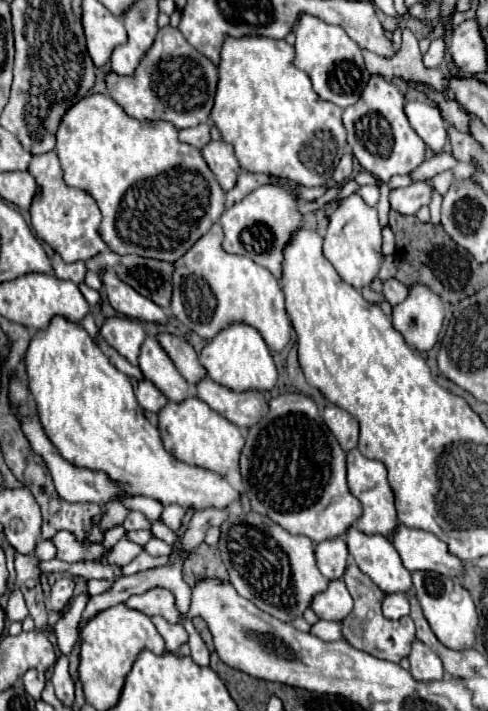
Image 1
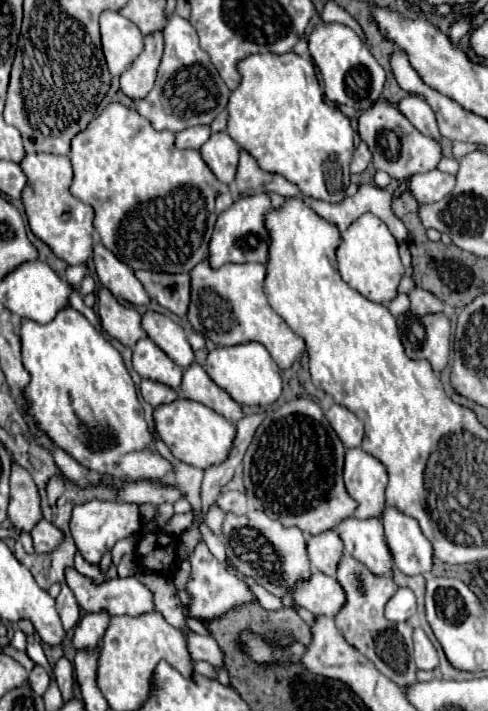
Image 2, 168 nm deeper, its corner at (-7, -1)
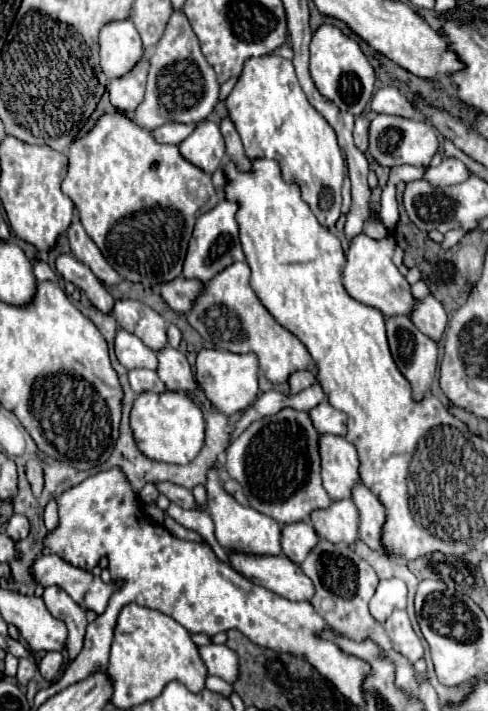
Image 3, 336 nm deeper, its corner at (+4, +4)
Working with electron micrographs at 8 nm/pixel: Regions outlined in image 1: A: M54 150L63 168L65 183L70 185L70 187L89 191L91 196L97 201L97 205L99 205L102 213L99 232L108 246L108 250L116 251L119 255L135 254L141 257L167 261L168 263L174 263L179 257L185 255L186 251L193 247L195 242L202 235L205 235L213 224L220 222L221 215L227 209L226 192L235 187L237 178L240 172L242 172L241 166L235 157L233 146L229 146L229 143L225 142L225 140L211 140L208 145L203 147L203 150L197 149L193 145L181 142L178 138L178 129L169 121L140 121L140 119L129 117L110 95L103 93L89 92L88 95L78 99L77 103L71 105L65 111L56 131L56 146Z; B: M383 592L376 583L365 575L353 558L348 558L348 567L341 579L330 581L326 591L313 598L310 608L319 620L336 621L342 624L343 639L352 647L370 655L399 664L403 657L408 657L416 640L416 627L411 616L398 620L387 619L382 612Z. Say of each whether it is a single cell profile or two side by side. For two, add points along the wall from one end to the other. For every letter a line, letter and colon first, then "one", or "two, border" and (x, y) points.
A: two, border (202, 150), (201, 153), (204, 161), (213, 173), (216, 182), (225, 192)
B: two, border (342, 578), (353, 602), (352, 610), (342, 623)

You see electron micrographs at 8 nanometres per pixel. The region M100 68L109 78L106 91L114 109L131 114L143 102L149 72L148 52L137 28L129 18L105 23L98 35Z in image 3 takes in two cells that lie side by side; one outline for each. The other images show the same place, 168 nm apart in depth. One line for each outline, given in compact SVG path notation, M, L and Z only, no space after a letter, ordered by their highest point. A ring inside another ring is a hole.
M129 18L105 23L98 40L100 68L109 79L127 74L137 61L148 55L137 28Z
M149 55L143 56L127 74L108 80L106 91L115 110L131 114L143 102L150 66L148 58Z

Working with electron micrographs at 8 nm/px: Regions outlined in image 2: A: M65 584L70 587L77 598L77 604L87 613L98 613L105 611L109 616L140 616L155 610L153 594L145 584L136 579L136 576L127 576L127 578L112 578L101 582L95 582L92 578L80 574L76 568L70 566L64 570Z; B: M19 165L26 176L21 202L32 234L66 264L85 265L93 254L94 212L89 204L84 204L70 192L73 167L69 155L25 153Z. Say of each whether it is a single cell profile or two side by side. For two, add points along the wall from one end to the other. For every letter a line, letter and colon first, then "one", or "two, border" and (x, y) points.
A: one
B: one

